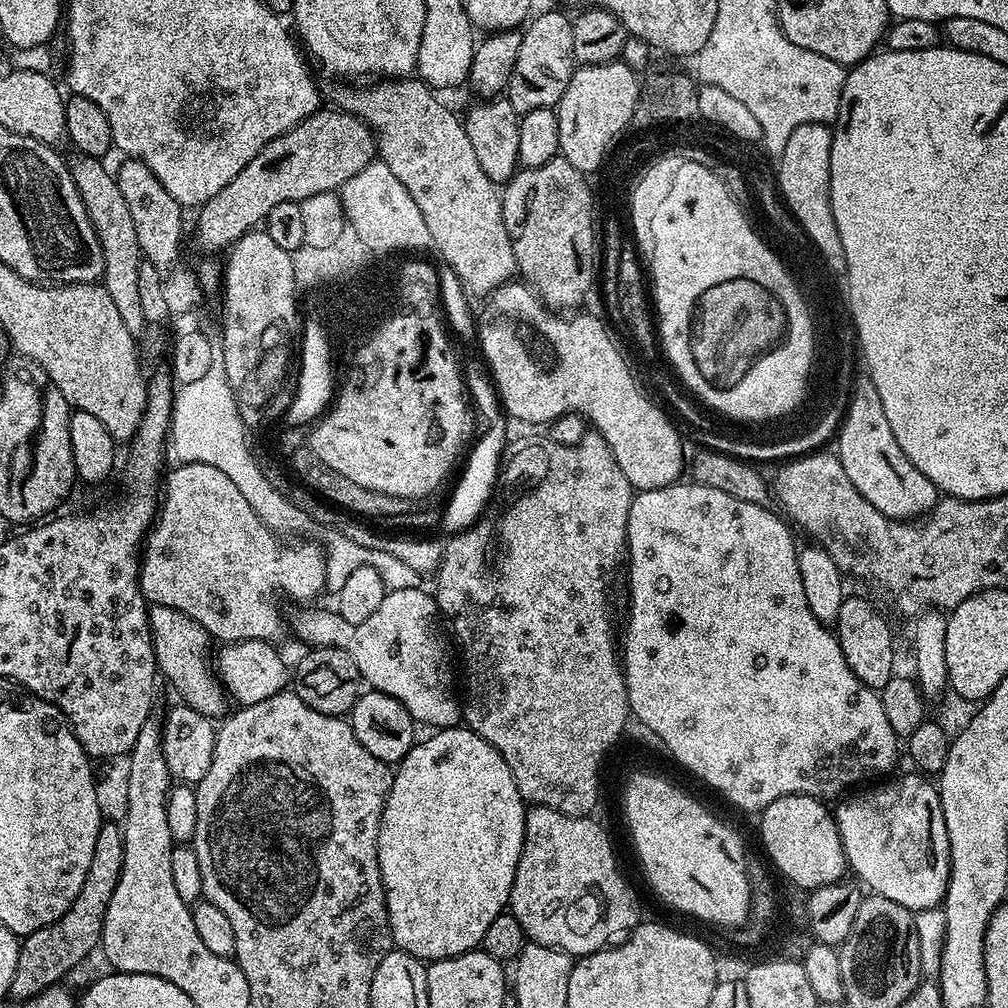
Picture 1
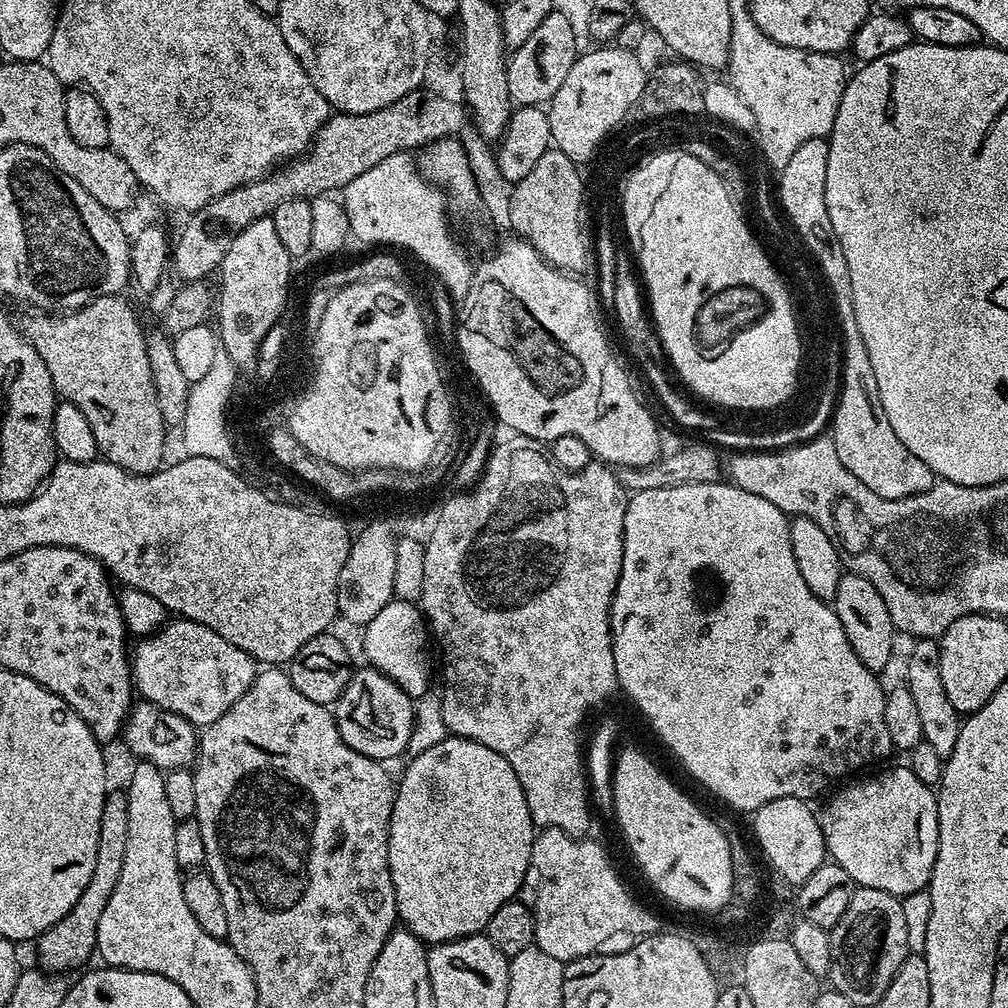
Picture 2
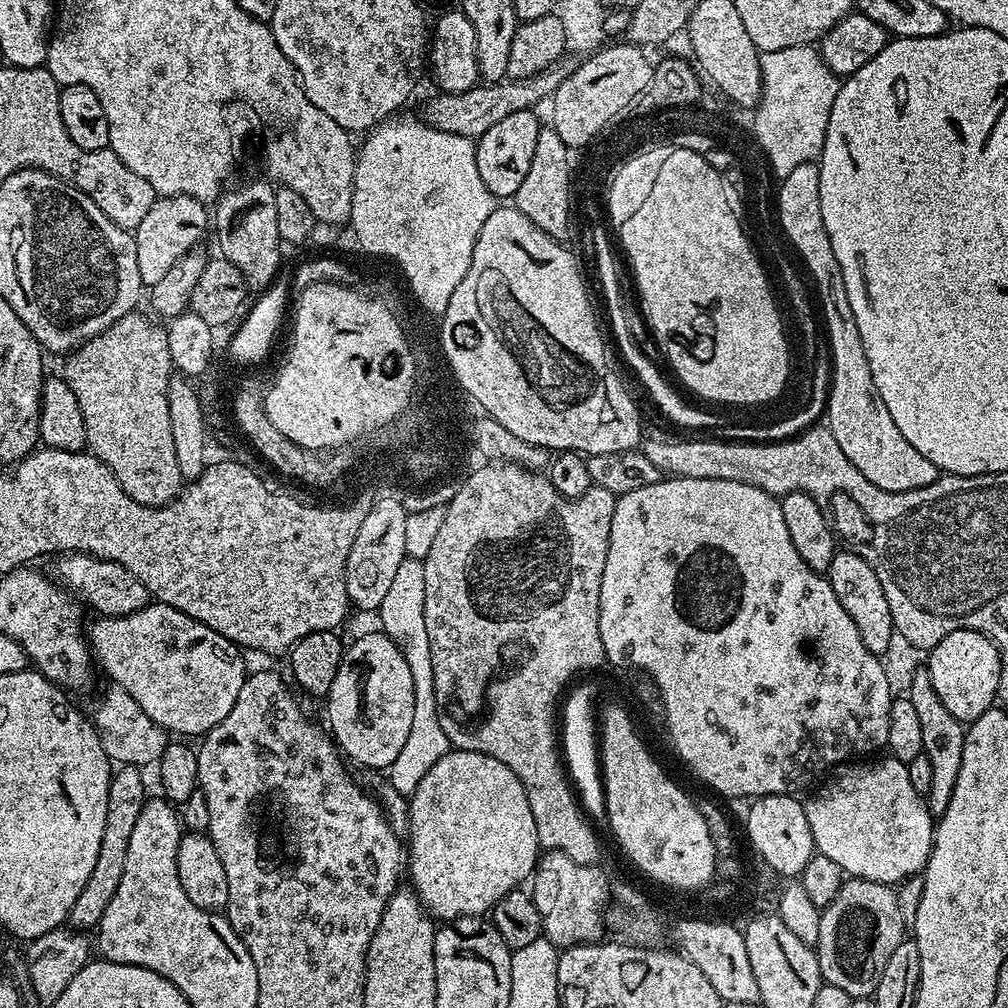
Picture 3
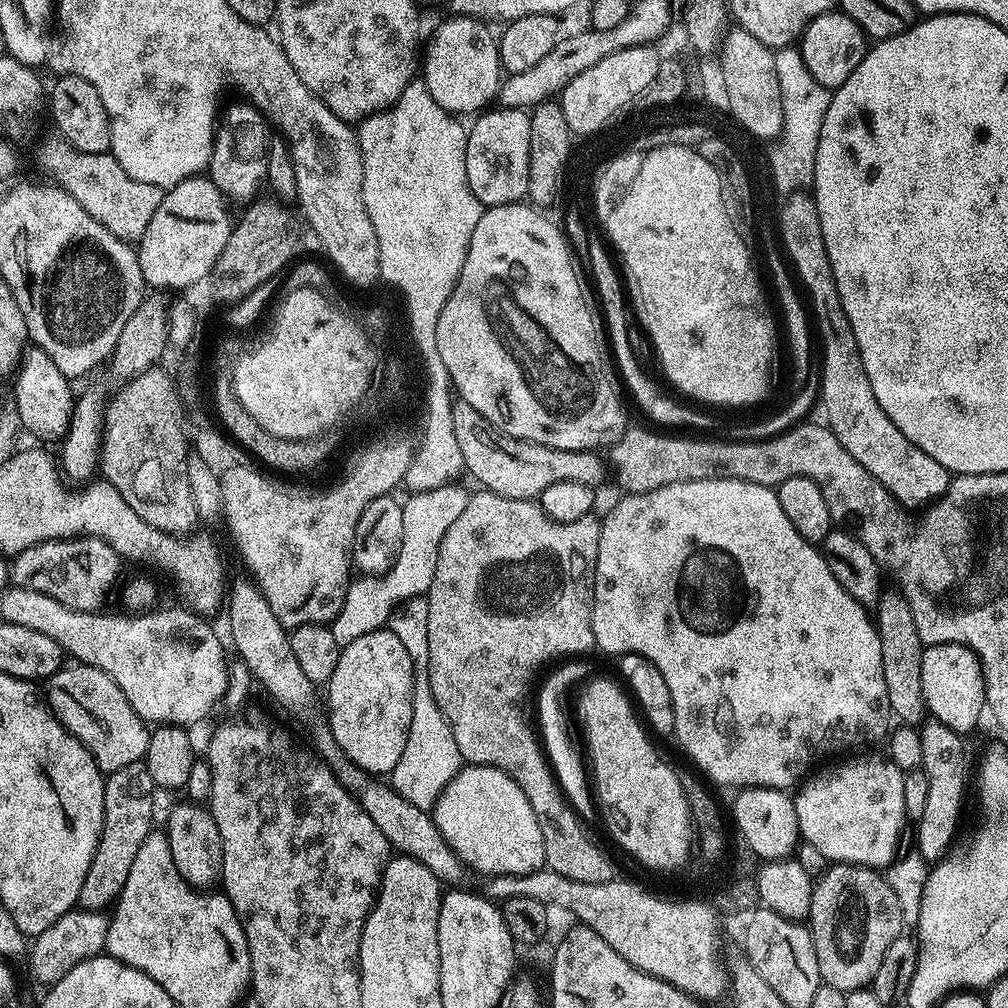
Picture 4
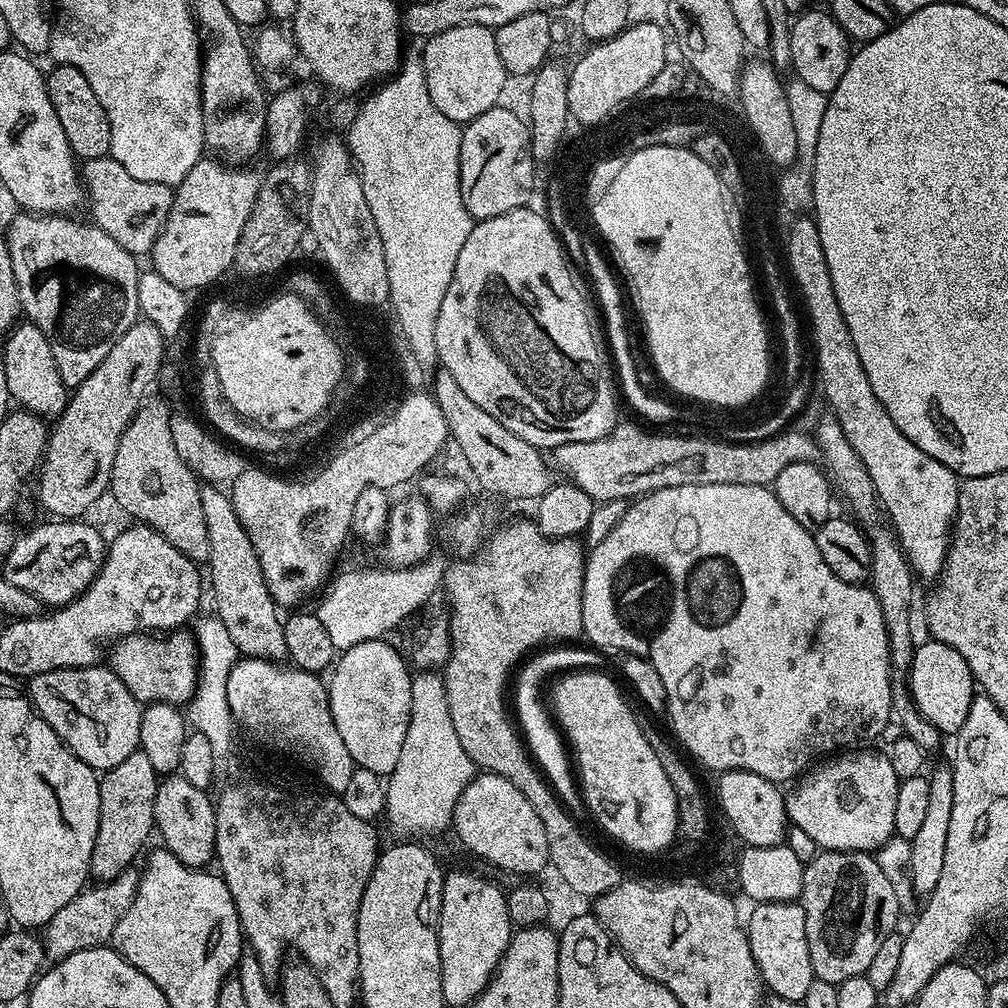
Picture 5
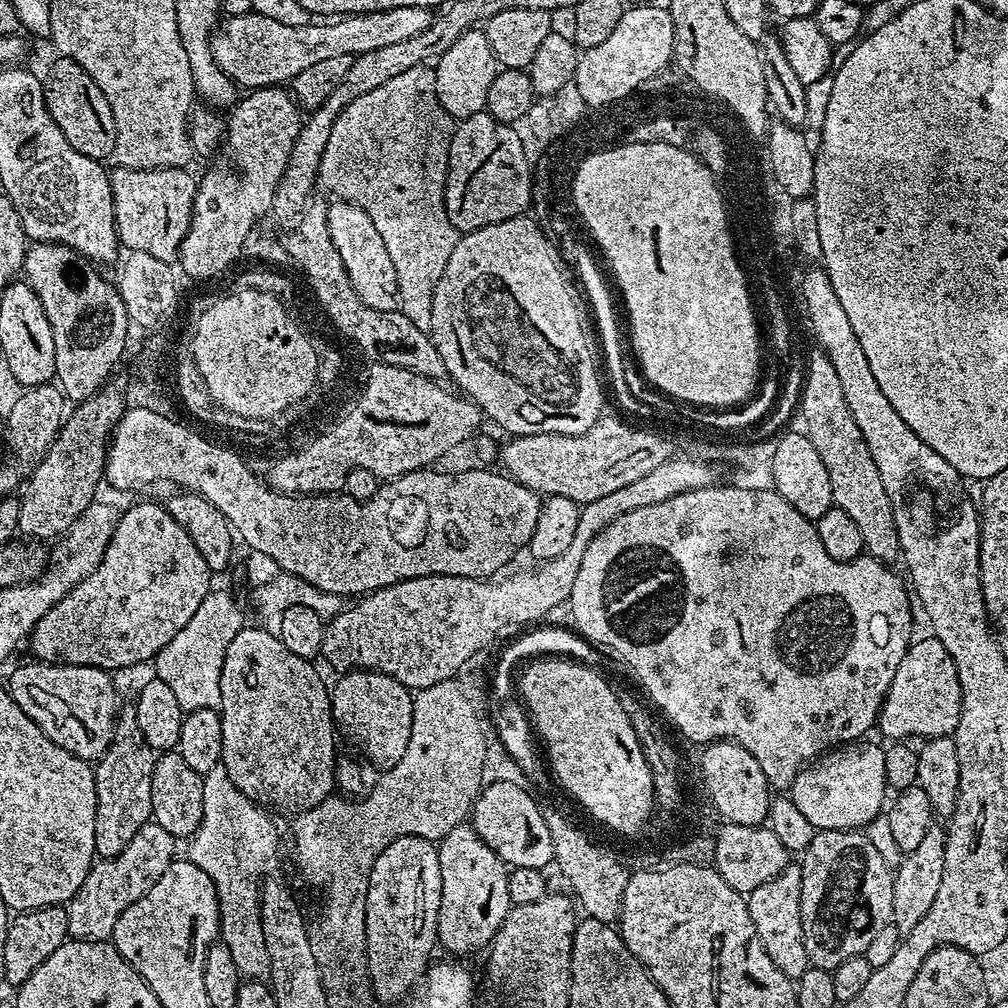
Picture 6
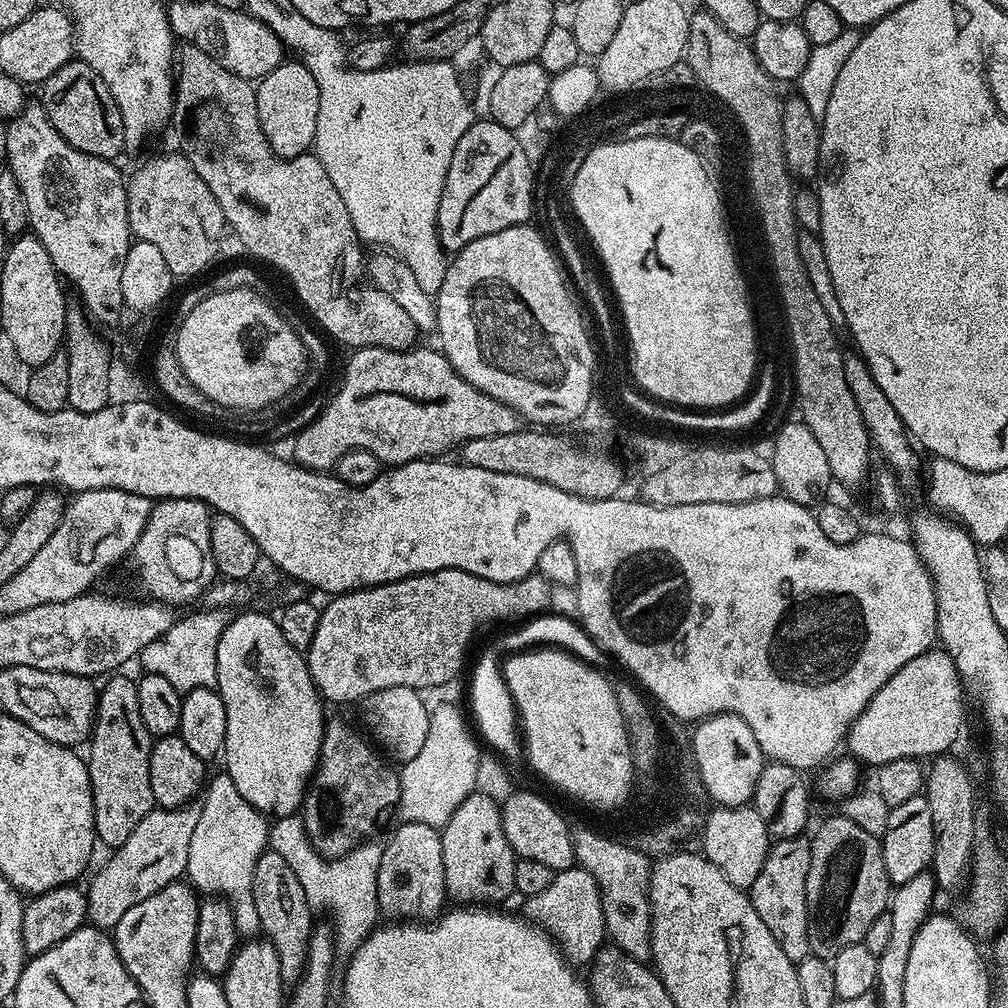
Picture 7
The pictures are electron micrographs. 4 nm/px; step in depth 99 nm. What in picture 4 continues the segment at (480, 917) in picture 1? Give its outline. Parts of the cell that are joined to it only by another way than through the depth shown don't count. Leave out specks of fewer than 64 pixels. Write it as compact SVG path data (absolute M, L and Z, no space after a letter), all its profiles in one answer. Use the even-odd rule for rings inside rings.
M468 764L461 767L452 780L445 784L437 797L430 815L442 838L452 848L453 854L460 859L465 869L481 872L481 877L498 874L518 874L525 876L545 867L544 847L542 846L542 829L538 827L538 818L530 810L526 794L502 770L485 764Z

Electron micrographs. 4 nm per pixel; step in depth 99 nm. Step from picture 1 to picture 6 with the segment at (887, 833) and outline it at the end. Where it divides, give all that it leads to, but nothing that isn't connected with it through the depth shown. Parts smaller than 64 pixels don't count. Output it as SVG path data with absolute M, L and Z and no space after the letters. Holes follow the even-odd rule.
M853 742L837 747L835 750L829 750L815 762L809 763L792 779L790 798L817 830L821 832L828 830L864 830L876 816L881 815L882 809L885 807L884 792L889 791L886 782L884 748L881 745L864 743L868 742Z

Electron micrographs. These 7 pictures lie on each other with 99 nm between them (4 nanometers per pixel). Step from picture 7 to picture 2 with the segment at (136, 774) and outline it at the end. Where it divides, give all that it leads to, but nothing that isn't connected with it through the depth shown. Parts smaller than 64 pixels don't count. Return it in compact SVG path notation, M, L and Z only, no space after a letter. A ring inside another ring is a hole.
M109 791L102 806L102 822L98 822L98 855L94 858L94 874L90 874L90 882L86 882L86 890L70 906L70 910L50 930L46 930L35 941L36 956L39 967L52 974L67 973L67 968L83 969L91 956L96 952L98 938L98 921L102 919L102 910L106 910L106 902L110 902L110 894L114 894L114 886L118 886L118 878L122 874L122 861L126 859L126 829L128 820L128 797L123 791Z

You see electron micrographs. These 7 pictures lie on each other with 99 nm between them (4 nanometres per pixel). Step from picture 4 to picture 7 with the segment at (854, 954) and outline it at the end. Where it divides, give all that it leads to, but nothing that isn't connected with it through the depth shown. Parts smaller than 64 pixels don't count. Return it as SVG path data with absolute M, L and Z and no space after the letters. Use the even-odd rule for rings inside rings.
M846 814L822 821L810 843L810 874L806 878L808 951L831 961L838 950L861 943L874 918L889 907L890 881L882 862L880 840L866 834Z

